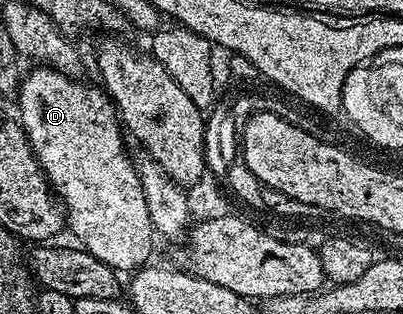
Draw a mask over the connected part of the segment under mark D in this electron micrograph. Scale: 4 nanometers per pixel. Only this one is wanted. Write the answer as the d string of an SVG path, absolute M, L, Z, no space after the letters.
M41 65L35 66L34 71L25 72L24 78L21 80L16 96L18 102L17 118L22 124L22 128L26 131L28 141L32 145L34 155L38 159L38 166L42 172L46 174L46 180L54 188L55 196L64 204L64 219L68 224L68 231L75 235L77 242L83 251L92 253L92 257L96 257L100 261L104 261L104 265L113 267L119 273L133 273L151 262L150 254L154 251L154 239L156 240L156 232L152 225L152 217L148 213L148 201L144 201L144 189L140 185L140 177L138 176L138 168L135 160L130 160L130 155L126 152L126 143L122 140L124 136L124 128L118 118L117 110L113 103L110 102L110 96L106 94L101 86L89 87L86 83L81 83L81 78L71 77L60 73L51 67Z

